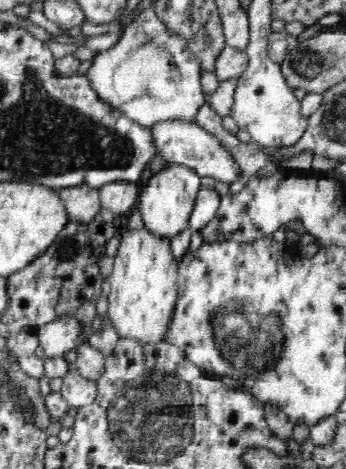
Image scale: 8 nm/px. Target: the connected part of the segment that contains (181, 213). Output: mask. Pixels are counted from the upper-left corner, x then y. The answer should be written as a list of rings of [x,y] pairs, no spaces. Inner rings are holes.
[[[167,164],[165,169],[159,171],[156,177],[142,188],[136,208],[143,219],[143,228],[155,238],[171,244],[177,235],[190,228],[189,219],[200,189],[200,178],[193,170],[177,164]]]

